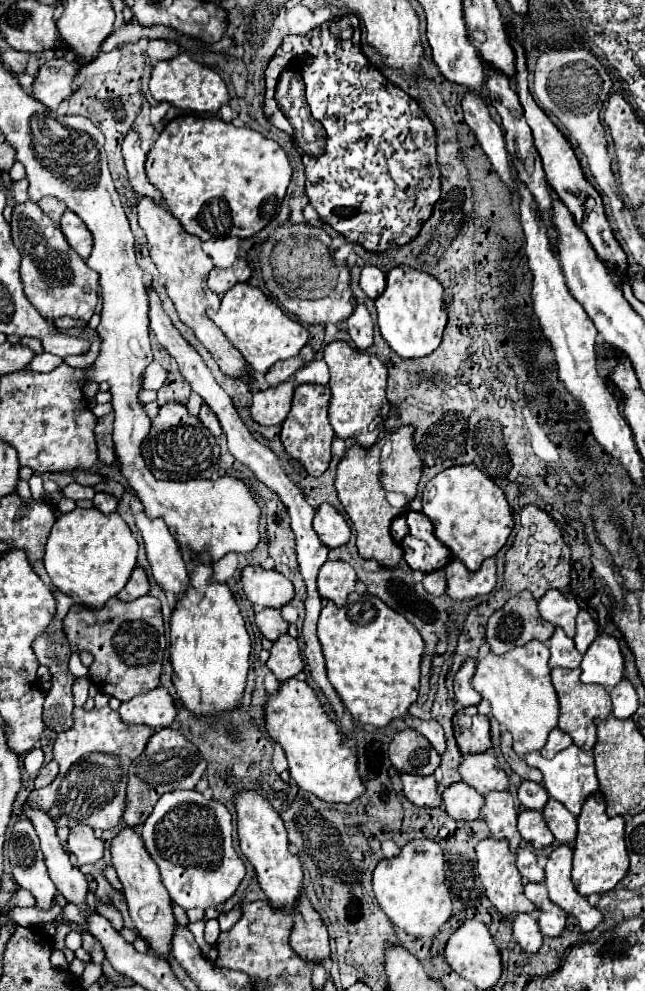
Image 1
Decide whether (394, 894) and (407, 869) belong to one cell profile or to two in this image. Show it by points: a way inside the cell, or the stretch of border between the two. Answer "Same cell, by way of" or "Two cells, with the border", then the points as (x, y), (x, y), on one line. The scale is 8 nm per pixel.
Same cell, by way of (398, 883)

